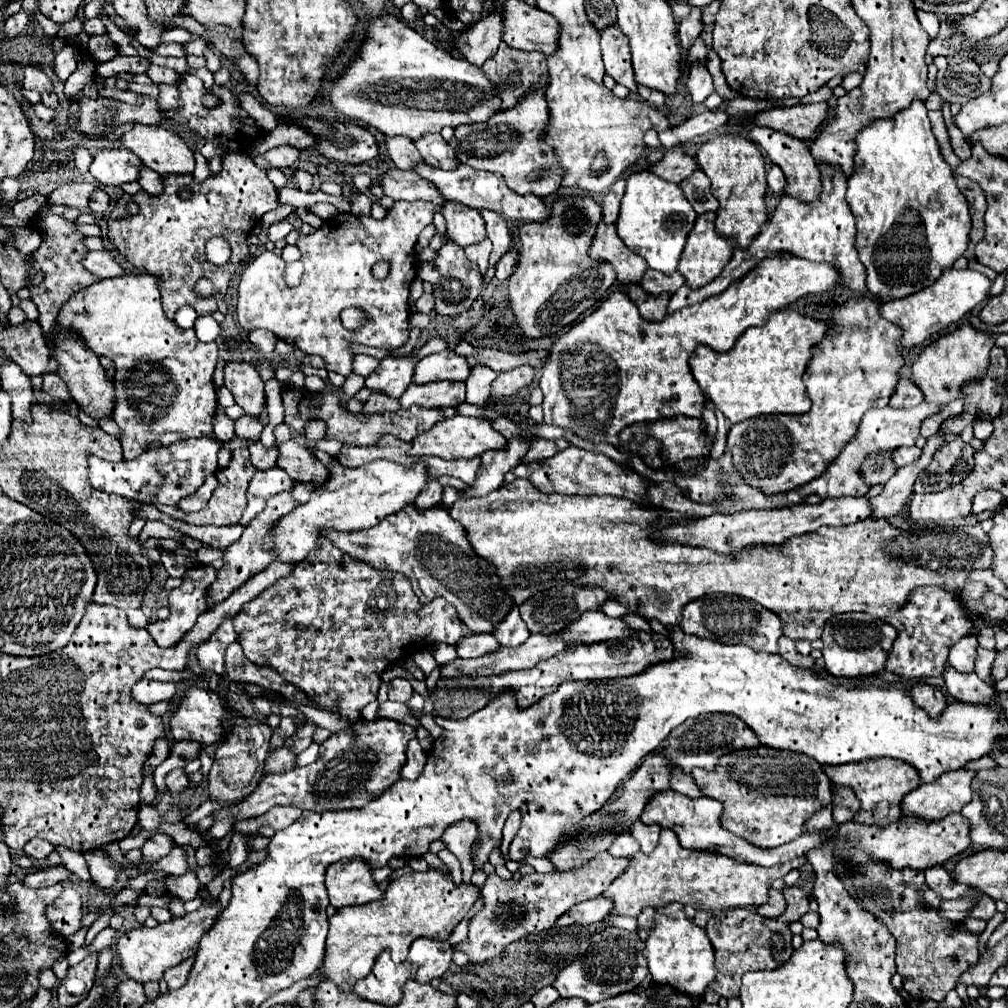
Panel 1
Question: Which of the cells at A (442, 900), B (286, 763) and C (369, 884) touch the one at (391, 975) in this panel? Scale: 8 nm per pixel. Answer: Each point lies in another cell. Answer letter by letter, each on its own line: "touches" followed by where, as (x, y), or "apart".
A: touches (374, 962)
B: apart
C: apart

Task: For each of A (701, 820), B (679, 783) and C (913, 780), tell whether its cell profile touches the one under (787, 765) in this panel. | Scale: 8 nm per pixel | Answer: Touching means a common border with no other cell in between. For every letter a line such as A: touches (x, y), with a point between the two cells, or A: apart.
A: touches (741, 836)
B: touches (696, 785)
C: touches (826, 774)

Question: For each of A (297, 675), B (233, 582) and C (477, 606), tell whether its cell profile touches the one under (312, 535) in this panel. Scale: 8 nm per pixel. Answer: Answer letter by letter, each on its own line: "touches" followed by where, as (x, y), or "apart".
A: touches (311, 554)
B: touches (271, 529)
C: touches (366, 528)

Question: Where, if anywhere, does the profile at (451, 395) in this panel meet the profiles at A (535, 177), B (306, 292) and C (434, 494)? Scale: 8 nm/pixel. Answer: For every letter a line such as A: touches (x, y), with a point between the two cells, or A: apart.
A: apart
B: apart
C: apart

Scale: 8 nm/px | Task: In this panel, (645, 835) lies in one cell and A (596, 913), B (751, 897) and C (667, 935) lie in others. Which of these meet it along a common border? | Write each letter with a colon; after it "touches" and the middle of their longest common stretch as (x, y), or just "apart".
A: apart
B: touches (655, 847)
C: apart

